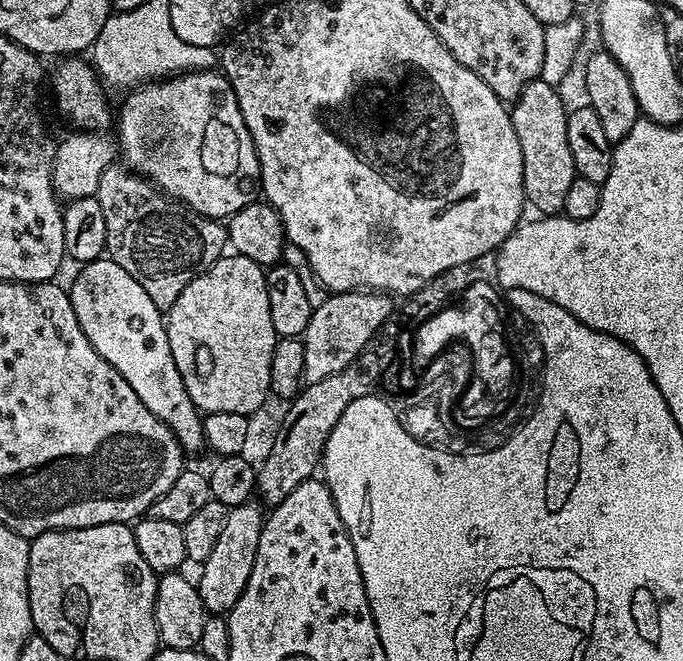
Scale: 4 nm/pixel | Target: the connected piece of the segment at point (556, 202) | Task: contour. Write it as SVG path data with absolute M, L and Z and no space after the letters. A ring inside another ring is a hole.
M539 78L529 81L521 90L519 99L511 105L514 134L518 134L518 142L522 146L522 178L524 179L524 195L527 203L537 208L540 214L556 214L563 209L566 193L570 190L570 182L577 178L574 166L574 154L570 154L570 138L566 138L569 109L564 108L557 91L557 85L547 84Z

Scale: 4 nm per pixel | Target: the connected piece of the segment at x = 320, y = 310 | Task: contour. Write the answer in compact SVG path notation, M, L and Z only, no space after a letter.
M353 290L326 298L328 299L322 304L315 305L302 337L305 353L304 378L307 383L321 381L348 366L392 314L390 310L393 299L382 292Z

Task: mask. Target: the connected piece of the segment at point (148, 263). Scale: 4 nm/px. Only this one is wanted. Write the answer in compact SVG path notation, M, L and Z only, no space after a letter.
M135 170L131 174L103 173L95 198L106 217L107 255L118 262L122 270L134 274L134 278L142 282L142 290L146 290L162 310L172 308L174 302L178 302L178 294L225 251L226 228L219 219L210 221L210 232L200 234L186 234L178 224L164 224L162 208L152 206L144 178Z

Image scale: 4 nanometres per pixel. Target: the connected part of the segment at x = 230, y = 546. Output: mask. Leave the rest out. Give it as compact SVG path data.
M247 502L236 507L229 507L228 517L222 526L222 534L218 534L218 542L214 542L214 550L210 550L210 558L202 562L204 568L200 572L198 587L205 609L212 614L224 614L238 602L242 590L246 590L246 582L250 578L250 570L254 570L254 558L258 554L258 542L262 538L266 512L255 502Z

